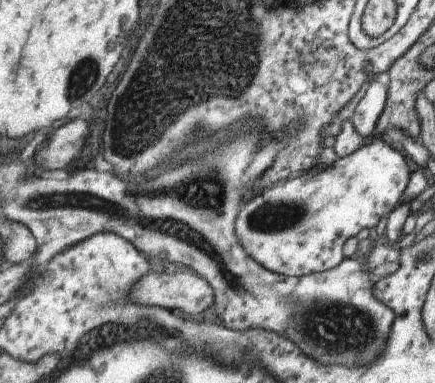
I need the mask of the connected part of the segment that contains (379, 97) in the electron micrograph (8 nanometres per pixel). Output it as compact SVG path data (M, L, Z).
M373 78L350 120L358 134L367 141L373 137L377 120L379 120L379 116L384 111L387 90L381 82Z

